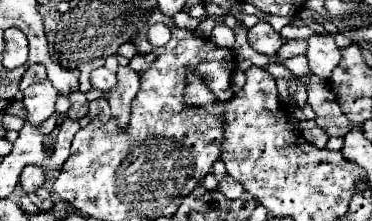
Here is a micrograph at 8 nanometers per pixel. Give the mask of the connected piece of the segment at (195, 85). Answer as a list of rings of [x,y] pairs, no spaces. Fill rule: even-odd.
[[[190,76],[188,86],[186,86],[186,102],[188,104],[202,104],[202,106],[210,106],[214,104],[214,96],[210,96],[208,88],[202,84],[202,80],[198,80],[198,76]]]

